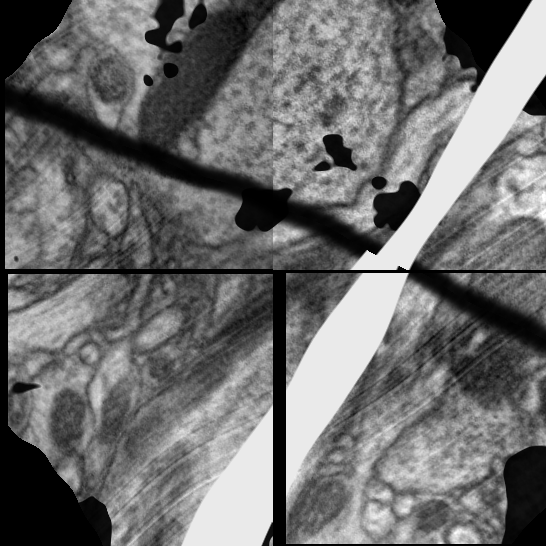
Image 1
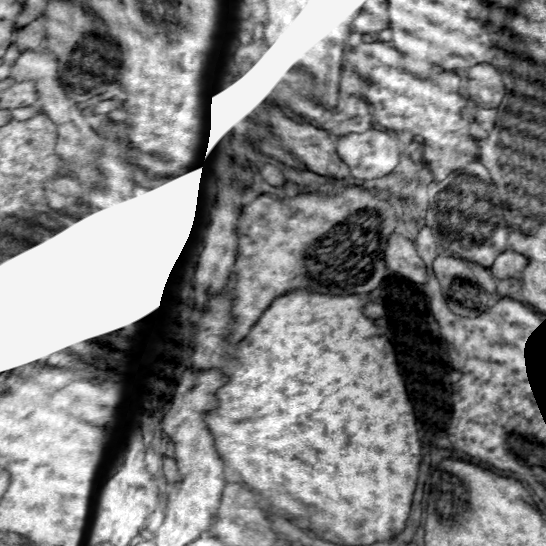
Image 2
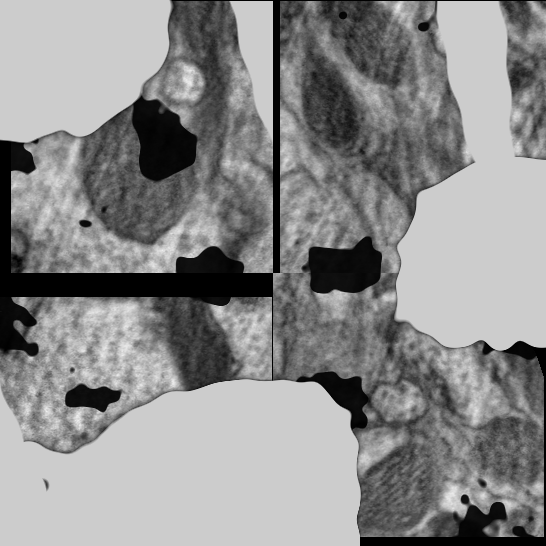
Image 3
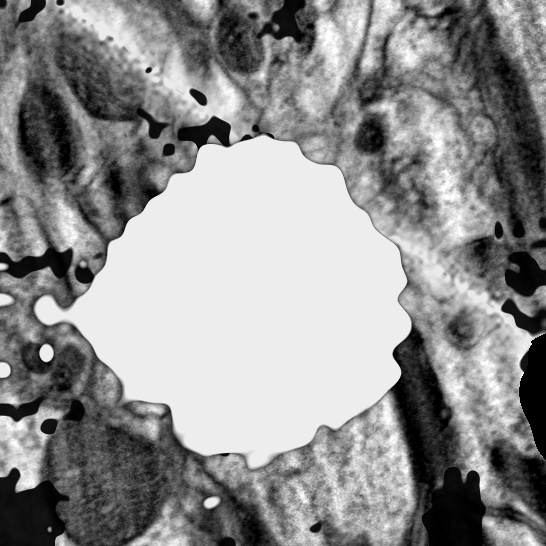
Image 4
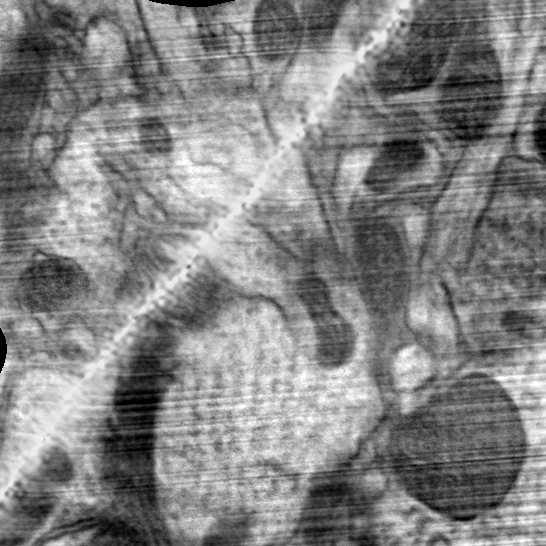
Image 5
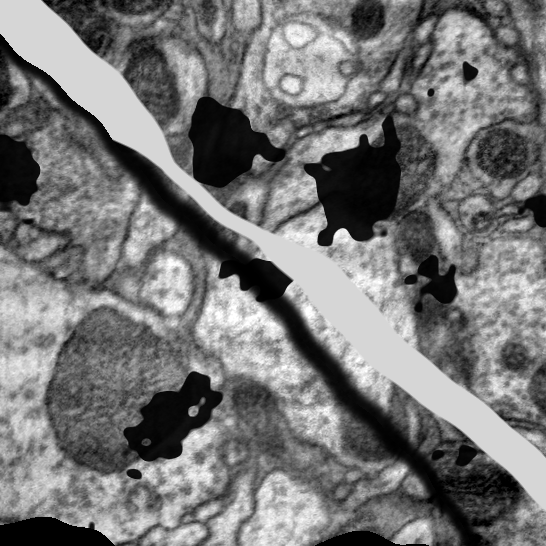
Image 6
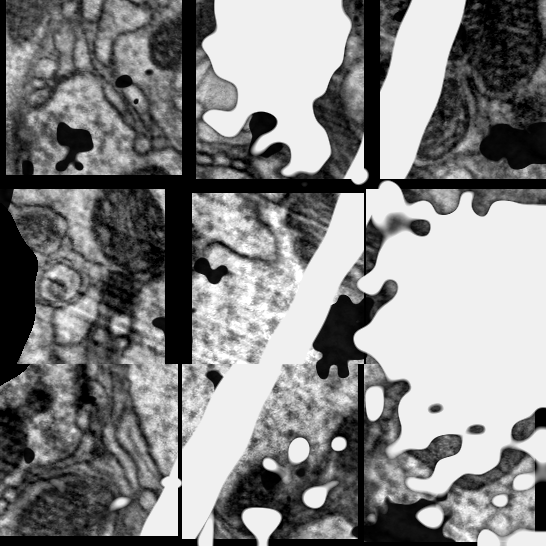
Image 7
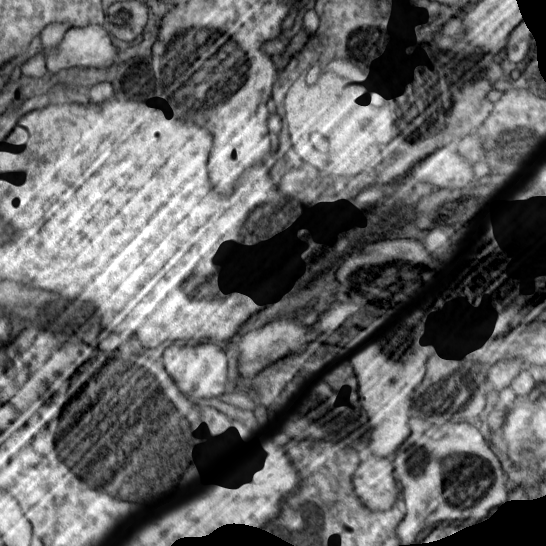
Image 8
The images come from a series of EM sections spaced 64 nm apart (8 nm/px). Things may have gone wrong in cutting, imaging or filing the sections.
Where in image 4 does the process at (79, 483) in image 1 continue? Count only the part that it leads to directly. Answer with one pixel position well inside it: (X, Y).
(200, 0)

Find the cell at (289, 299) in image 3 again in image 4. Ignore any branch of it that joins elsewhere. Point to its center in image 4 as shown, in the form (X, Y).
(258, 97)

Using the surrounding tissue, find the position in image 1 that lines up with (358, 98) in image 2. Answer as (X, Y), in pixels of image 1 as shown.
(80, 252)

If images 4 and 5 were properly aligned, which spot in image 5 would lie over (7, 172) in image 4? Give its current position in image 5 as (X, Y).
(519, 130)

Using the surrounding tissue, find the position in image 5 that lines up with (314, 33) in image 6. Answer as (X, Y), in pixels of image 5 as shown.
(208, 137)

